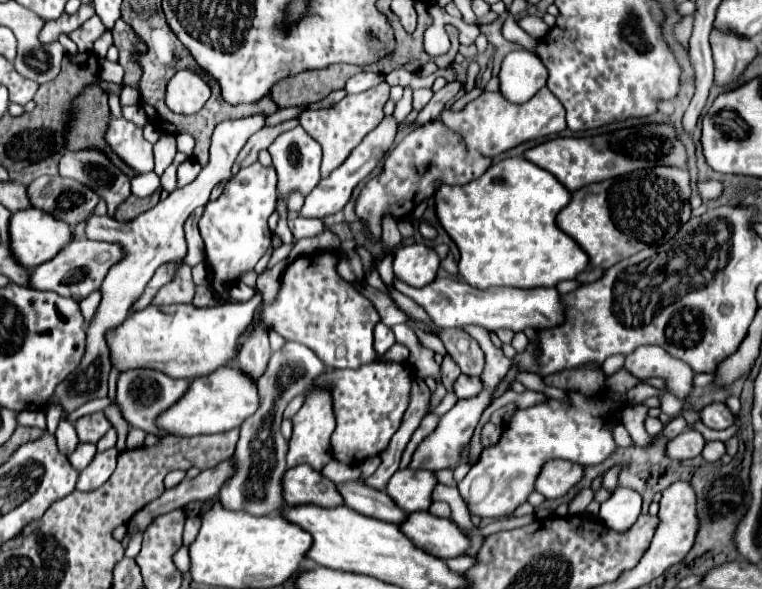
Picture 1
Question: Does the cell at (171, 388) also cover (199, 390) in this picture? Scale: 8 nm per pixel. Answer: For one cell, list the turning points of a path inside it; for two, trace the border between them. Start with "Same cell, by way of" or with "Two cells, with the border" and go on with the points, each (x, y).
Two cells, with the border (169, 436), (169, 433), (157, 424), (157, 420), (161, 418), (162, 413), (177, 405), (178, 401), (185, 397), (186, 391), (190, 388), (191, 380)

